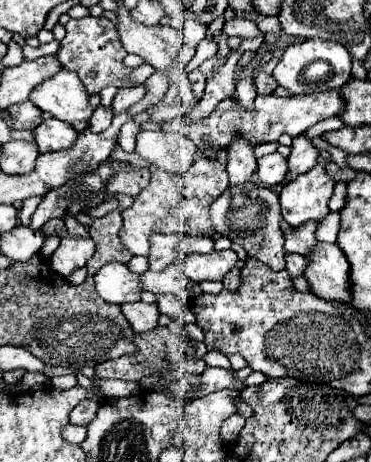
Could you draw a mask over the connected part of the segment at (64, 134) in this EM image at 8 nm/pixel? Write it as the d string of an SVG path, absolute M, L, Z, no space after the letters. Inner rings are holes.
M45 120L41 126L33 130L35 142L39 146L39 152L57 152L73 146L73 140L77 138L77 132L71 124L65 124L63 120Z

